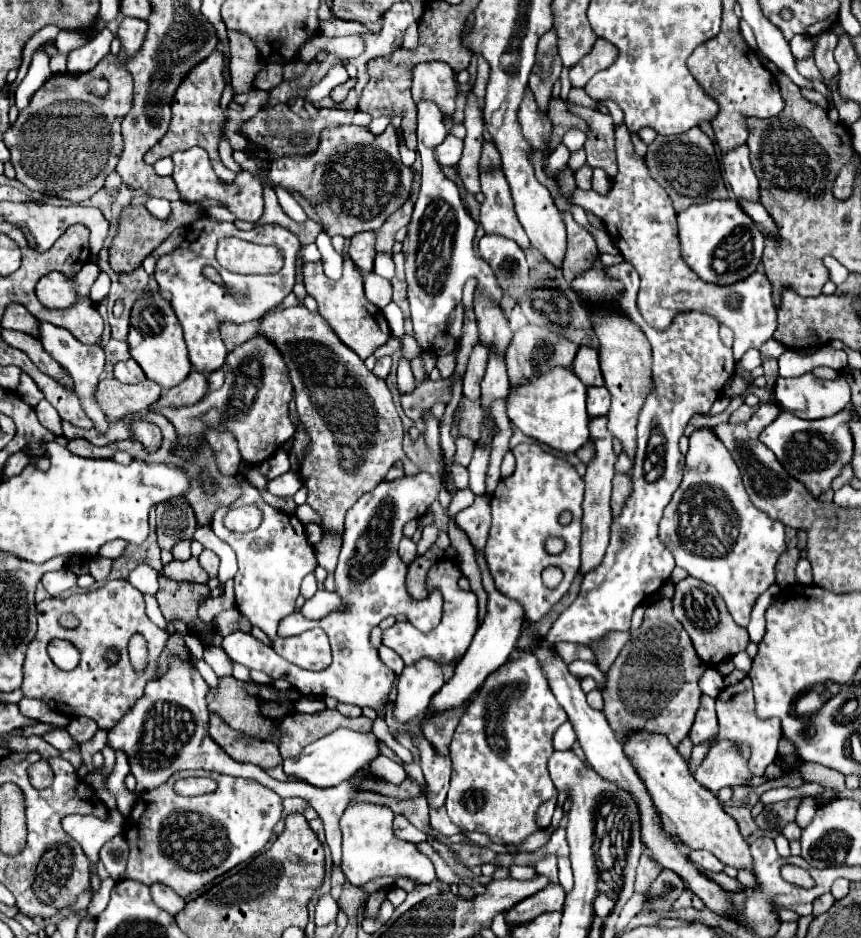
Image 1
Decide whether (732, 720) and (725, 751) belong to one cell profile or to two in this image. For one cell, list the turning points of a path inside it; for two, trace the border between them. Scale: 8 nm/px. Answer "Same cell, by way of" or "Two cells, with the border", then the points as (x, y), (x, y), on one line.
Two cells, with the border (696, 765), (701, 763), (718, 742), (727, 740), (749, 747), (751, 754), (747, 761), (748, 770), (754, 776), (764, 777)

